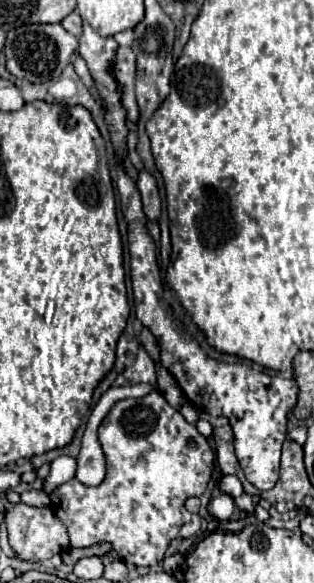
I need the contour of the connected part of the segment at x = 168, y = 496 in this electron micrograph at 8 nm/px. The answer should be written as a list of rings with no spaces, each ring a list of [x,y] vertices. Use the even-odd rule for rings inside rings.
[[[153,391],[139,399],[117,401],[99,425],[99,443],[107,457],[105,481],[99,487],[81,485],[77,479],[59,485],[49,495],[51,509],[67,525],[71,547],[91,547],[107,541],[125,563],[153,567],[163,559],[165,549],[173,539],[193,537],[199,531],[201,517],[189,513],[185,501],[205,493],[213,473],[213,451],[195,425],[189,425],[183,415],[167,403],[161,391]]]

